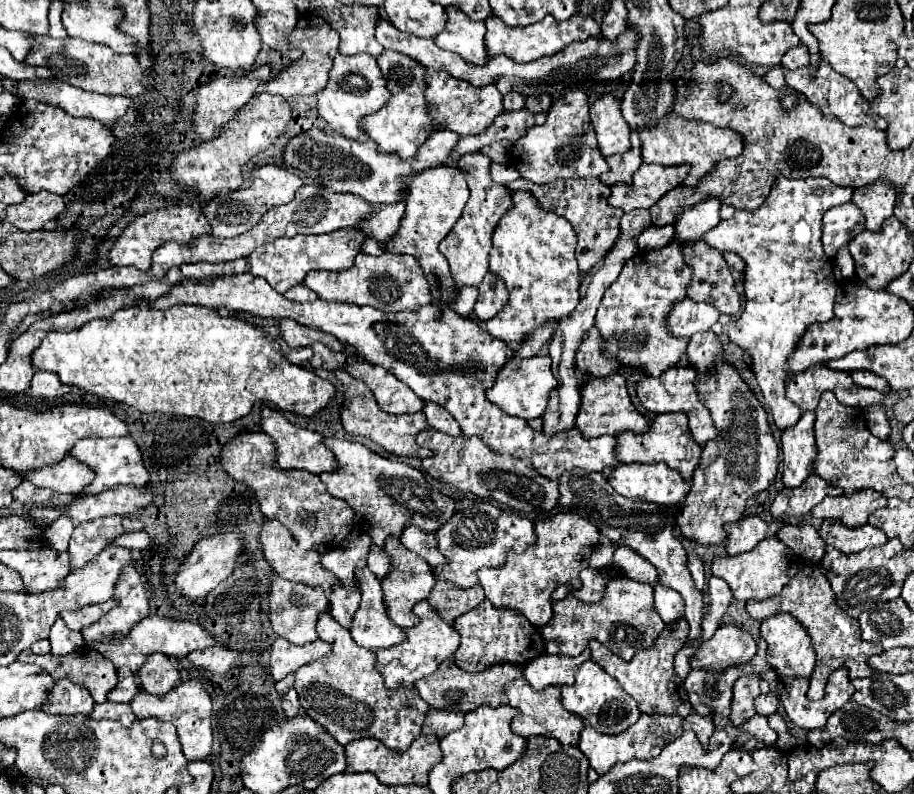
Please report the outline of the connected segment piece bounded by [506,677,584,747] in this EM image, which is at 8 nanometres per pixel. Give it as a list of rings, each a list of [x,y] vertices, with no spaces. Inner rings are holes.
[[[522,677],[522,679],[514,679],[506,685],[506,697],[508,697],[508,705],[512,705],[520,711],[512,721],[512,731],[516,735],[520,735],[524,739],[534,737],[534,735],[546,735],[546,737],[558,739],[562,745],[572,745],[572,747],[578,745],[584,721],[578,715],[564,709],[562,701],[560,701],[560,687],[546,687],[544,691],[534,691],[530,687],[530,683]]]

